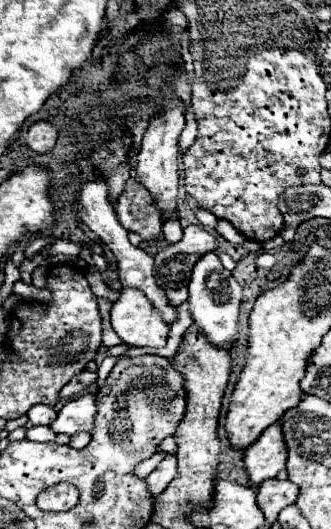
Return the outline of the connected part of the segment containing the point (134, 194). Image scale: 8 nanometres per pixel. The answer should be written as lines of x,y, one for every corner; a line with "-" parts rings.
134,178
126,180
124,192
118,196
114,210
126,230
140,234
146,244
158,242
158,234
162,232
160,212
152,208
152,198
148,196
148,190

